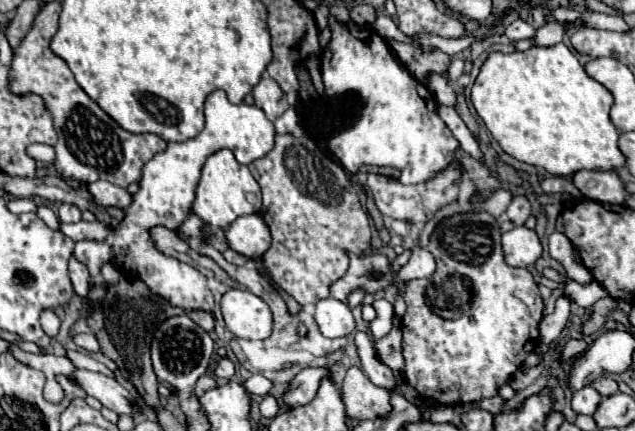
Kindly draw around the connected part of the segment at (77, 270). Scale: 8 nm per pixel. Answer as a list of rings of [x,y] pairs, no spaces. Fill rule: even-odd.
[[[71,257],[69,259],[69,275],[71,275],[71,283],[73,283],[75,293],[79,297],[85,297],[87,289],[89,289],[89,281],[91,281],[87,267],[83,267],[83,263],[79,263],[75,257]]]

